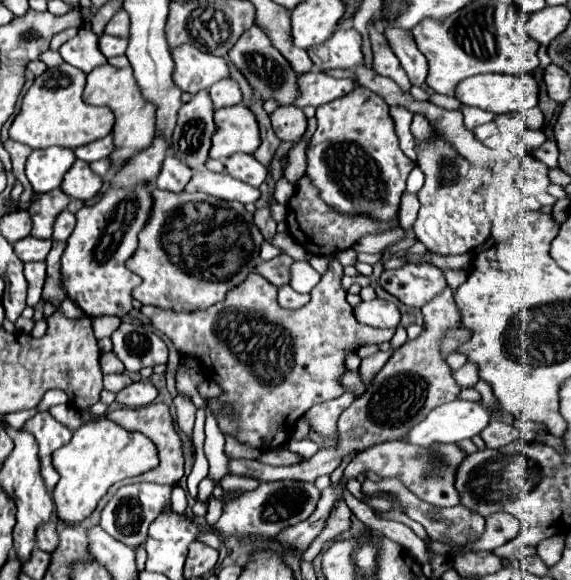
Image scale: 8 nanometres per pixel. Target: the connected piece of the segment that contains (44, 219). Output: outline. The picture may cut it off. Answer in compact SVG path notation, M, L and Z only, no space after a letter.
M60 188L34 198L30 208L28 208L28 212L32 216L32 222L34 222L32 236L34 238L44 238L44 240L52 238L54 220L68 206L68 202L70 202L70 198Z

